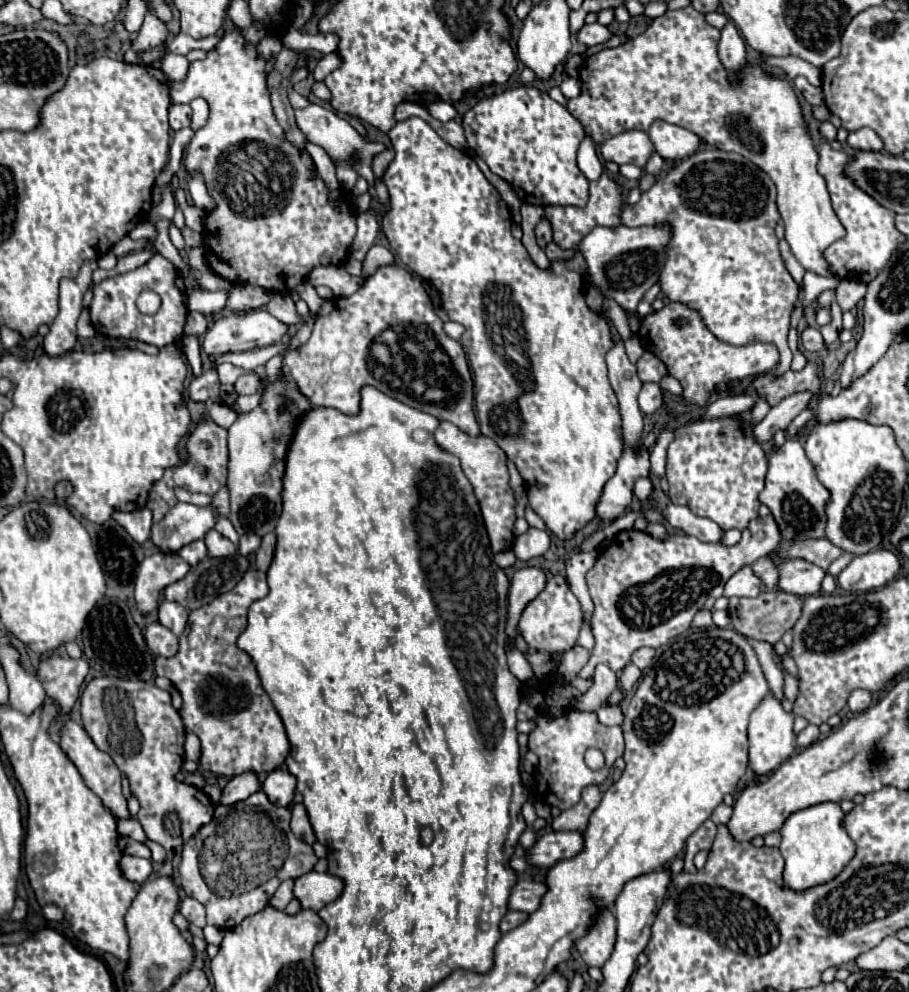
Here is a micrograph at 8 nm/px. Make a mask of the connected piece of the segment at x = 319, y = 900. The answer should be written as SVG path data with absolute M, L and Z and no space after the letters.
M305 873L303 877L295 879L293 895L299 899L301 909L319 911L327 903L335 901L343 891L343 881L339 877L333 877L329 873Z

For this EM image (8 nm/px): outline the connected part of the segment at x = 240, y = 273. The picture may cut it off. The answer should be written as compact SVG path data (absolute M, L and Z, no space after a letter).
M231 27L203 61L193 61L189 65L185 81L169 85L171 103L185 103L185 89L191 91L191 97L203 97L211 109L207 125L195 131L185 157L187 171L201 171L209 195L217 201L217 209L207 215L205 225L205 245L209 249L207 259L211 269L233 283L247 281L269 291L285 293L293 291L317 265L345 265L357 231L353 207L347 197L343 197L341 211L335 211L329 203L323 179L315 173L311 157L285 139L271 109L265 61L257 57L255 45L245 45L243 35Z

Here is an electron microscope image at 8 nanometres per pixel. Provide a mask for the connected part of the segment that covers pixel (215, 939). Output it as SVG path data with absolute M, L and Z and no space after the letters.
M206 925L203 928L203 935L208 944L219 946L223 940L225 930L214 925Z

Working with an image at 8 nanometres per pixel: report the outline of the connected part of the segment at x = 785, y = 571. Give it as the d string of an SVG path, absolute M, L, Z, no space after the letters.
M803 559L781 561L779 573L781 573L779 579L781 591L793 593L797 597L809 597L821 593L821 581L825 577L825 571L813 563L807 563Z

